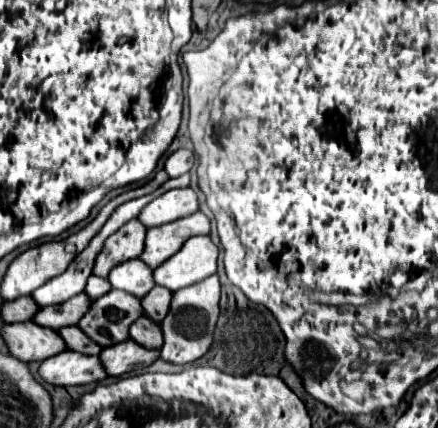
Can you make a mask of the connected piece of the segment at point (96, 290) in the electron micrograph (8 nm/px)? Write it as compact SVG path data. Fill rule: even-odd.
M90 275L88 283L86 283L86 287L84 287L84 293L86 293L90 299L98 299L98 297L102 297L102 295L108 293L108 291L110 291L110 283L108 283L106 279L102 279L102 277L96 277L96 275Z

